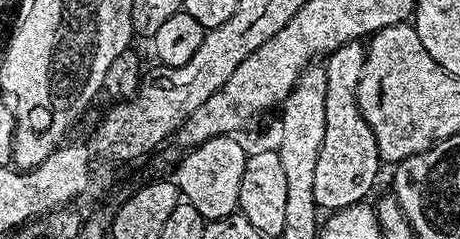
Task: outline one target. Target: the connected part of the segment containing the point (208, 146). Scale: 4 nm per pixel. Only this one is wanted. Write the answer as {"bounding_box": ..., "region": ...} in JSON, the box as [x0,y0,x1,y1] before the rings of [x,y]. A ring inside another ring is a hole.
{"bounding_box":[175,135,247,220],"region":[[[220,135],[203,141],[199,146],[186,150],[177,167],[175,182],[182,196],[199,209],[205,220],[222,219],[238,210],[239,181],[243,181],[243,169],[247,150],[233,135]]]}

